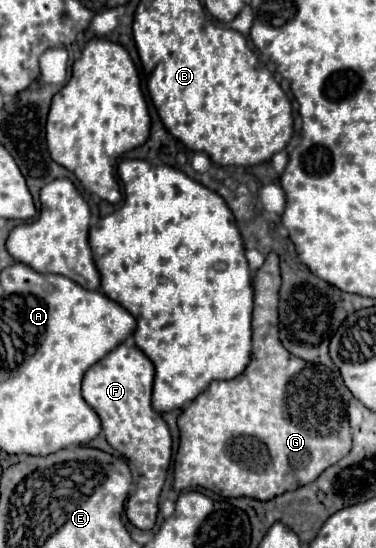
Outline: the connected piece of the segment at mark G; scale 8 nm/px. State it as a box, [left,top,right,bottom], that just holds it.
[174,254,352,500]

